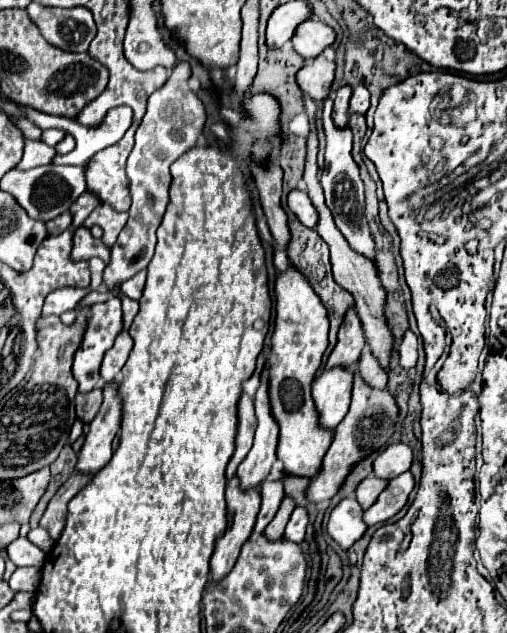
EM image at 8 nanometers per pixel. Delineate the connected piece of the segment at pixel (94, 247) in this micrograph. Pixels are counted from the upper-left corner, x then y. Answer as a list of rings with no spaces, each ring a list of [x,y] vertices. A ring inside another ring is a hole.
[[[78,228],[74,232],[74,248],[72,248],[72,258],[74,260],[90,260],[90,258],[102,258],[104,264],[110,262],[110,248],[104,246],[102,240],[96,240],[90,230]]]

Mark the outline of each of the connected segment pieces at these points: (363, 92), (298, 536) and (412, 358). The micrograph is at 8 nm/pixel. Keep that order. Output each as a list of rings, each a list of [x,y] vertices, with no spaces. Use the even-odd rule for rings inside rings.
[[[356,86],[352,92],[352,98],[350,98],[350,110],[358,112],[358,114],[366,114],[368,106],[370,106],[368,90],[364,86]]]
[[[296,508],[292,512],[292,518],[286,526],[286,534],[284,538],[292,540],[292,542],[302,542],[306,536],[306,526],[308,526],[308,512],[306,508]]]
[[[408,330],[400,344],[400,364],[406,370],[414,370],[416,362],[418,362],[418,340],[416,340],[416,334]]]

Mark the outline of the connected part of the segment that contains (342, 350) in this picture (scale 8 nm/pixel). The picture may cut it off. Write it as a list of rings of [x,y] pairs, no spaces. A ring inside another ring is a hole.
[[[352,308],[344,316],[344,322],[342,322],[340,332],[338,332],[338,344],[334,346],[326,368],[354,364],[360,358],[364,346],[366,346],[364,330],[362,330],[362,324],[360,324],[360,318],[358,318],[356,310]]]

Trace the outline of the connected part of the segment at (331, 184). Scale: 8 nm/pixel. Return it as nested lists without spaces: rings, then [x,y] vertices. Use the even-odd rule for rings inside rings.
[[[326,100],[324,106],[324,132],[326,132],[326,164],[324,164],[324,172],[320,176],[320,184],[324,188],[324,198],[326,198],[326,206],[332,212],[332,218],[336,222],[336,228],[344,234],[348,246],[352,246],[352,250],[356,250],[360,256],[368,258],[368,260],[376,260],[376,244],[372,242],[372,234],[370,234],[370,226],[364,214],[364,182],[360,180],[358,174],[358,164],[354,162],[350,150],[352,150],[352,132],[350,128],[346,130],[338,130],[330,118],[332,112],[332,100]]]

